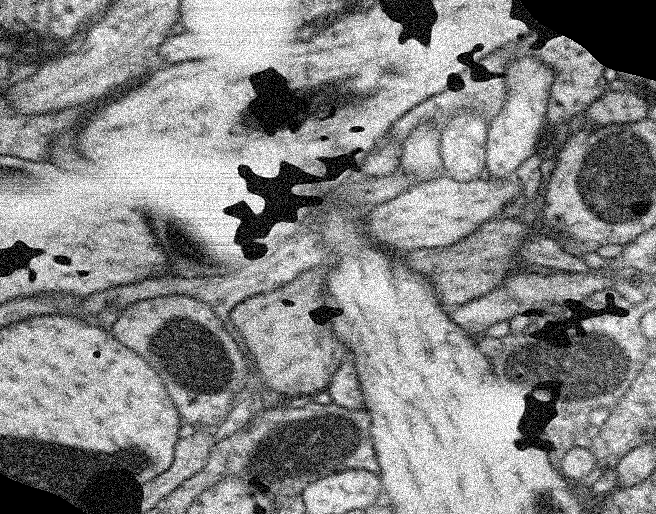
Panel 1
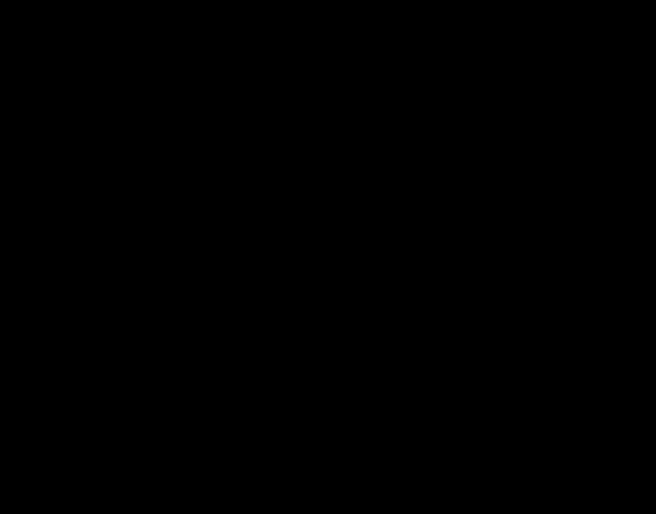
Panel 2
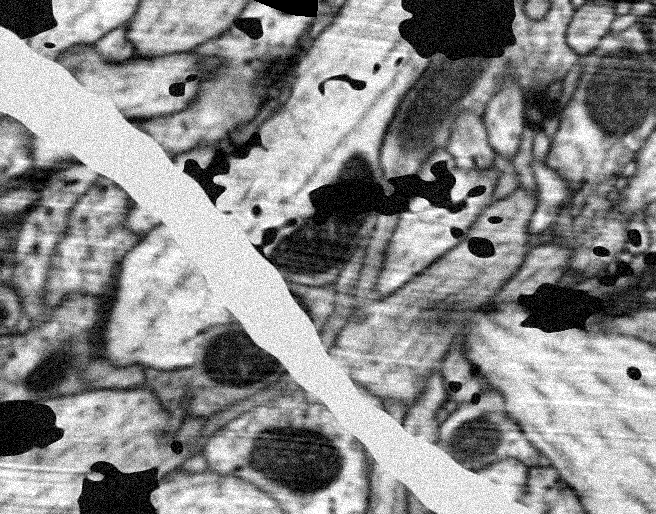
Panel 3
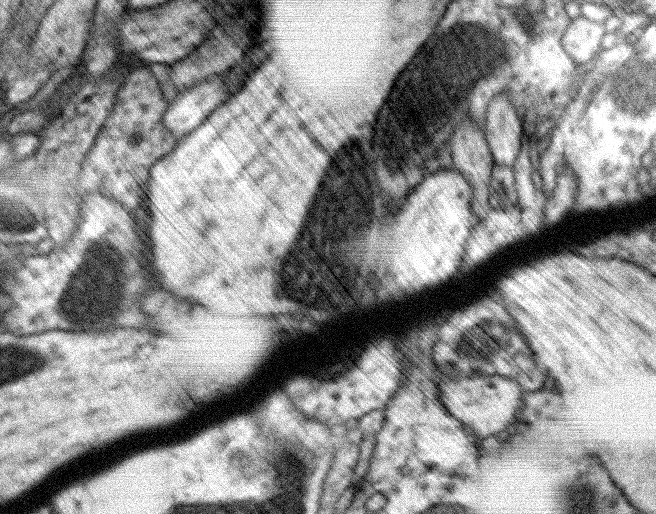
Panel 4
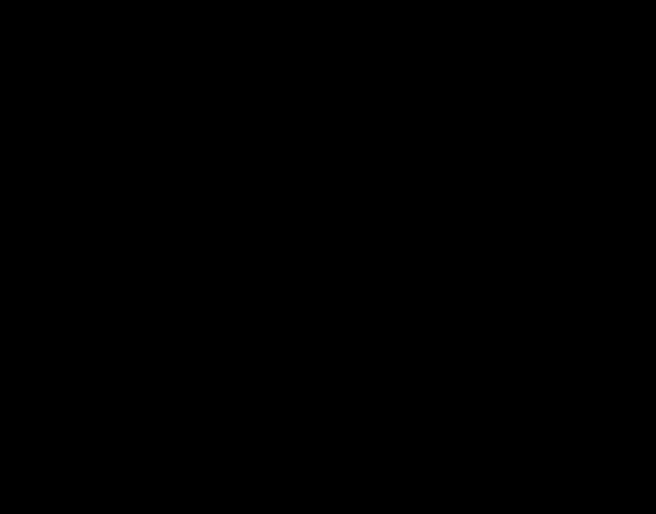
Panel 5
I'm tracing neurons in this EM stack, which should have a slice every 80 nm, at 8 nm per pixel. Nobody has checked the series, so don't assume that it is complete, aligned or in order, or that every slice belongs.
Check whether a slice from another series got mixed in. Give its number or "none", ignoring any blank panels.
none

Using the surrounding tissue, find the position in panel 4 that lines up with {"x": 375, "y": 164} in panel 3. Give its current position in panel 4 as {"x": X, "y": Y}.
{"x": 370, "y": 151}

